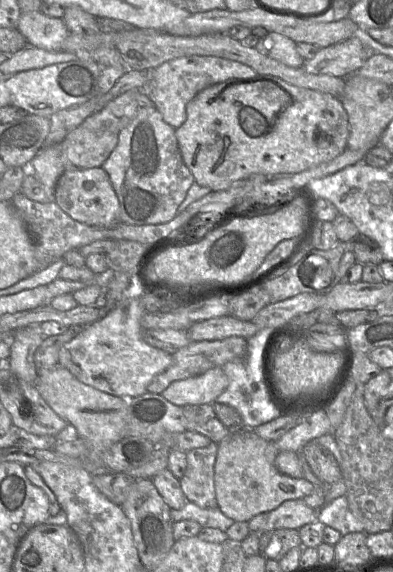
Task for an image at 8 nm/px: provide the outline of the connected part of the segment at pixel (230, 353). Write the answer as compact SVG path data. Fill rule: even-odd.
M243 337L191 341L172 354L172 365L150 382L146 392L162 394L175 381L201 375L234 360L244 360L247 354L248 343Z

